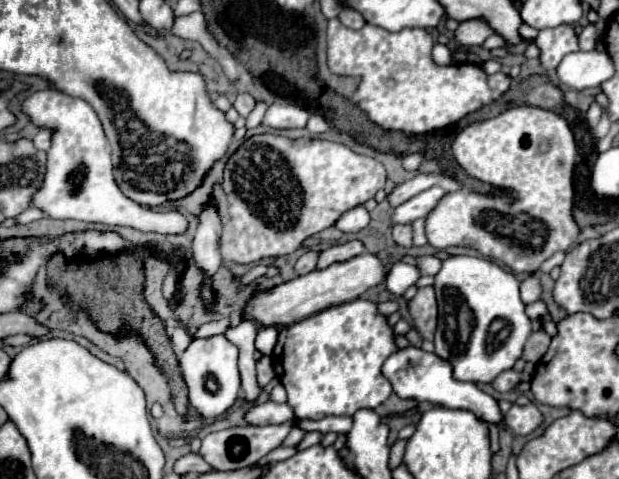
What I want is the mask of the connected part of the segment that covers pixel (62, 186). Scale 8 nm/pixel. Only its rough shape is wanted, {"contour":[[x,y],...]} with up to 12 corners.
{"contour":[[58,90],[24,112],[54,128],[32,204],[50,218],[186,234],[178,210],[122,194],[94,108]]}

